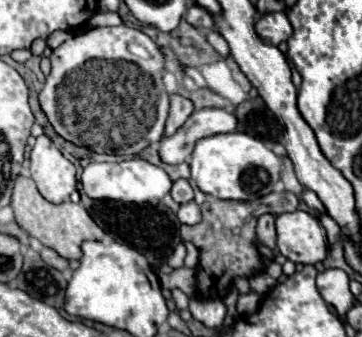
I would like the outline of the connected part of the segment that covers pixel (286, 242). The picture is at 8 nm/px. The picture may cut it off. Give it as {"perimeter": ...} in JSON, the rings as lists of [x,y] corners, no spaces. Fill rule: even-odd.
{"perimeter":[[[306,211],[282,213],[276,219],[278,231],[278,251],[294,261],[304,265],[320,263],[328,257],[328,239],[326,231],[316,217]]]}

